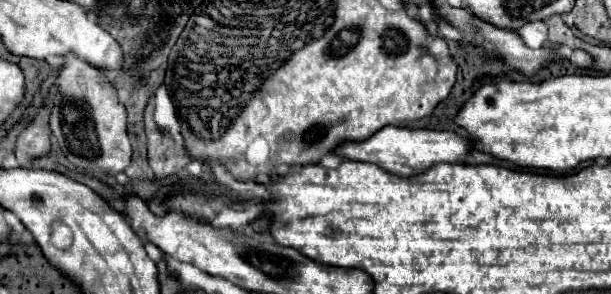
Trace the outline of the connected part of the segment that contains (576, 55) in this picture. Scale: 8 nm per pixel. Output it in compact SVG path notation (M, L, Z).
M576 49L576 51L572 51L572 65L576 65L578 69L588 69L590 65L592 65L592 57L586 53L586 51L580 51L580 49Z

